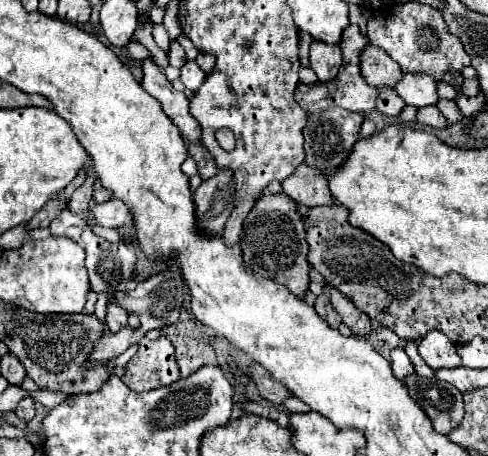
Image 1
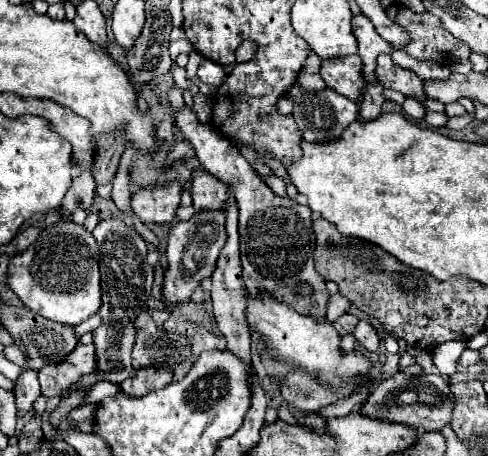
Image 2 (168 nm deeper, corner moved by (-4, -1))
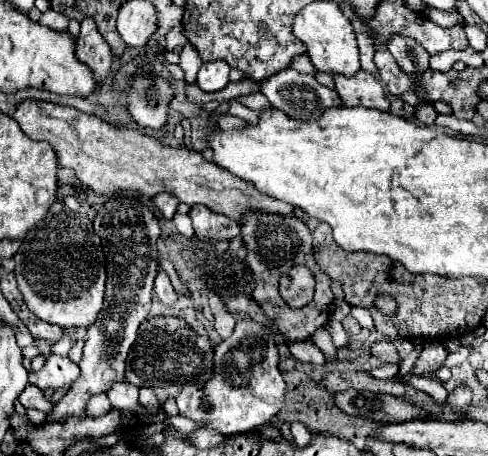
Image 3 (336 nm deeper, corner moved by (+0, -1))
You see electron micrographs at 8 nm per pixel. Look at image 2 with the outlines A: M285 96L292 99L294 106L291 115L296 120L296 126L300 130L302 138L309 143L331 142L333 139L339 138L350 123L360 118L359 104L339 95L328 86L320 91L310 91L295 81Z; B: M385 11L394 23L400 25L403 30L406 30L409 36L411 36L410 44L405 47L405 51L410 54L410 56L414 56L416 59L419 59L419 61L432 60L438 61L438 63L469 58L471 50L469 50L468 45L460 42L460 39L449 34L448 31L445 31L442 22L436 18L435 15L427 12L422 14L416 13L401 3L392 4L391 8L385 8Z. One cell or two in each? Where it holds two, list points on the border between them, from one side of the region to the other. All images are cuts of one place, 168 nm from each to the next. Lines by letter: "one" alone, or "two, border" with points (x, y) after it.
A: one
B: one

